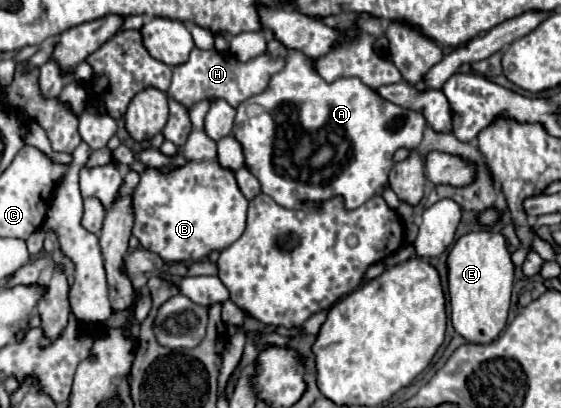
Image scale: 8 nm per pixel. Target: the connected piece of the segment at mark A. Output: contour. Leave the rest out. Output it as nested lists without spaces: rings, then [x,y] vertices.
[[[274,38],[268,40],[268,52],[272,56],[286,56],[286,66],[272,76],[266,92],[238,106],[234,120],[234,138],[240,142],[246,168],[258,178],[262,192],[286,208],[302,208],[306,200],[322,202],[330,196],[342,196],[350,210],[362,206],[370,196],[382,194],[394,164],[392,154],[398,148],[418,148],[426,128],[424,114],[378,100],[374,90],[358,84],[358,80],[336,80],[334,84],[326,84],[314,72],[308,56],[282,48]]]

